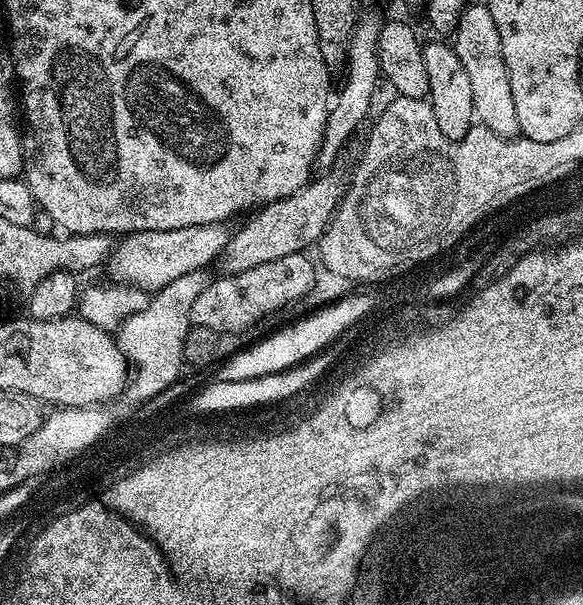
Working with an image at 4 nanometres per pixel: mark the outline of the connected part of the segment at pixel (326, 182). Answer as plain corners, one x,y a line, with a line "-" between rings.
331,172
328,176
318,176
292,196
260,207
254,213
256,216
240,232
232,231
229,242
225,242
225,248
218,256
218,271
224,276
241,274
245,270
253,270
253,266
277,262
277,258
285,258
289,254
306,253
310,244
311,247
318,245
323,232
331,223
335,209
339,207
339,201
345,195
345,180
343,184
341,173

